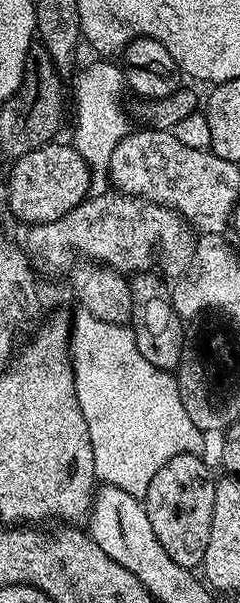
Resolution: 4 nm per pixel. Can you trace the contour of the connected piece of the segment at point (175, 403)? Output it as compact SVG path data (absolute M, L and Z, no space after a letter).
M76 309L76 314L71 322L71 363L75 369L75 391L77 392L77 400L81 404L81 412L85 416L85 424L89 424L89 440L96 443L93 448L93 460L96 464L103 462L103 446L102 442L111 442L111 475L103 478L107 474L107 470L103 464L96 465L96 479L105 479L106 485L113 488L121 488L121 492L129 492L133 497L142 499L146 495L149 484L153 484L153 476L157 476L157 472L161 472L161 468L165 468L165 464L169 464L169 460L173 460L173 456L181 456L182 454L202 455L204 431L197 428L197 424L193 424L193 420L189 420L189 416L185 413L185 404L181 404L181 392L179 385L175 379L175 374L170 370L162 370L153 364L149 364L149 360L145 360L145 356L141 356L141 348L137 348L135 343L135 335L131 333L126 325L118 326L117 324L109 324L103 320L97 320L97 316L93 316L85 309Z

